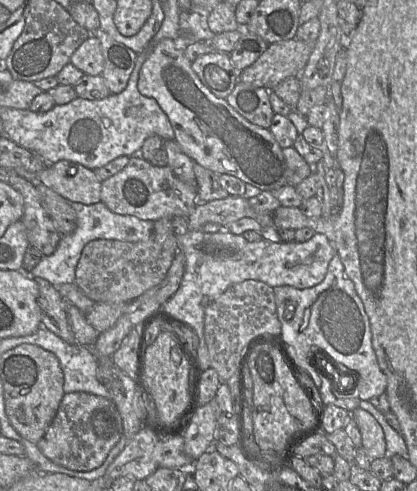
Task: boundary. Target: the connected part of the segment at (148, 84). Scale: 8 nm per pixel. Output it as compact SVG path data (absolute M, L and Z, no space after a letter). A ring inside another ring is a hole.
M163 39L150 48L149 55L140 70L138 90L142 95L156 100L168 116L175 140L183 152L206 169L219 175L233 175L261 191L272 192L288 184L283 148L270 130L252 124L230 106L226 99L215 96L194 72L192 62L177 40Z

